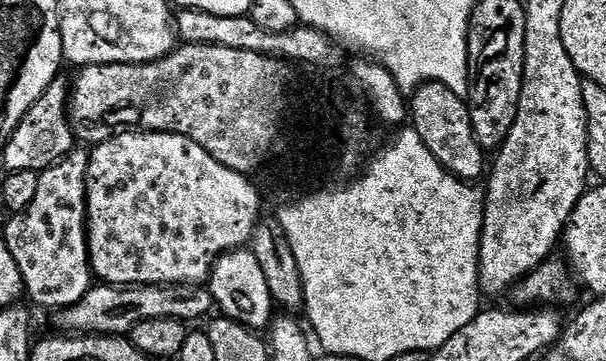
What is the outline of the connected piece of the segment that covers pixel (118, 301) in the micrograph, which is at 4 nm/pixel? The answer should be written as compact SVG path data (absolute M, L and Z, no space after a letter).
M99 283L91 287L80 302L55 311L54 324L62 334L77 334L82 338L101 338L103 336L129 337L130 331L142 322L152 322L156 318L172 318L183 322L209 317L215 311L214 296L206 286L115 286Z

